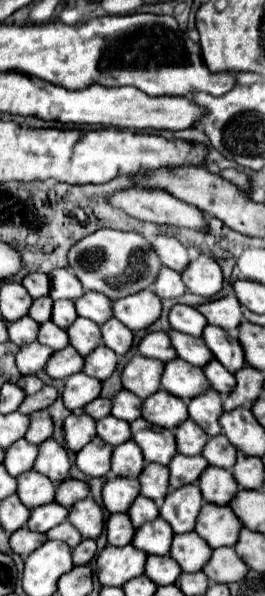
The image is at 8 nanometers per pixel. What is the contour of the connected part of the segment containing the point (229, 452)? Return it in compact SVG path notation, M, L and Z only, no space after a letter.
M218 434L206 442L202 456L208 460L210 466L230 470L232 464L236 462L236 448L228 442L228 438L224 434Z

